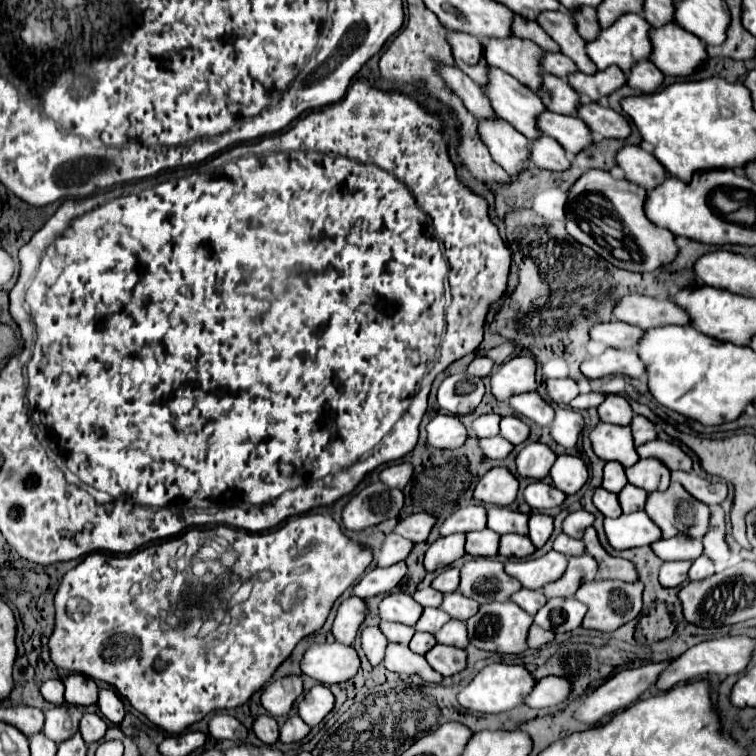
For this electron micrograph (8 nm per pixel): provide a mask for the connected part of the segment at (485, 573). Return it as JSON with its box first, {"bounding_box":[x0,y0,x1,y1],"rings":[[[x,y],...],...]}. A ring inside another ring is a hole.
{"bounding_box":[460,558,522,604],"rings":[[[472,558],[466,560],[462,566],[460,588],[464,596],[478,600],[480,604],[486,602],[506,602],[512,594],[522,590],[512,576],[504,572],[504,564],[492,558]]]}

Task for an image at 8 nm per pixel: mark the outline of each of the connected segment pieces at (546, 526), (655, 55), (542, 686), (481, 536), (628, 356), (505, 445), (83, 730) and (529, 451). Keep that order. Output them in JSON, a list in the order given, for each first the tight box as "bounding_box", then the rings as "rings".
[{"bounding_box":[530,514,554,548],"rings":[[[532,514],[530,516],[530,540],[536,548],[542,548],[550,534],[554,530],[554,518],[552,516],[546,516],[546,514]]]},{"bounding_box":[650,22,708,76],"rings":[[[676,22],[652,28],[650,38],[654,46],[650,60],[666,76],[690,76],[708,60],[702,40],[682,30]]]},{"bounding_box":[526,676,572,708],"rings":[[[546,676],[538,680],[538,686],[526,698],[530,708],[550,708],[568,700],[572,692],[572,682],[562,676]]]},{"bounding_box":[466,528,500,556],"rings":[[[490,528],[480,532],[470,532],[466,536],[466,554],[470,556],[496,556],[500,546],[500,536]]]},{"bounding_box":[580,348,646,378],"rings":[[[608,348],[608,352],[604,352],[602,356],[586,360],[580,366],[580,370],[588,378],[602,378],[608,374],[642,378],[646,374],[646,366],[636,354],[636,350],[616,350],[616,348]]]},{"bounding_box":[480,436,514,458],"rings":[[[494,436],[494,438],[484,438],[480,440],[480,446],[482,446],[482,452],[488,456],[488,458],[506,458],[512,450],[514,450],[514,444],[510,444],[508,440],[504,440],[502,436]]]},{"bounding_box":[80,712,108,744],"rings":[[[90,712],[84,714],[84,718],[80,722],[80,734],[82,734],[86,744],[100,742],[104,738],[106,730],[108,730],[108,726],[106,726],[106,722],[98,714],[90,714]]]},{"bounding_box":[516,442,556,480],"rings":[[[528,442],[516,458],[518,474],[542,480],[544,476],[548,476],[554,460],[556,460],[556,454],[546,444]]]}]

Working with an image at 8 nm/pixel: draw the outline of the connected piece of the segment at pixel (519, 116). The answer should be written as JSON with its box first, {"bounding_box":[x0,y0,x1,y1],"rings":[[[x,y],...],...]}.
{"bounding_box":[484,68,546,140],"rings":[[[490,68],[490,82],[484,90],[490,96],[496,114],[526,134],[528,140],[544,136],[544,132],[538,130],[538,116],[546,112],[546,106],[538,94],[498,68]]]}

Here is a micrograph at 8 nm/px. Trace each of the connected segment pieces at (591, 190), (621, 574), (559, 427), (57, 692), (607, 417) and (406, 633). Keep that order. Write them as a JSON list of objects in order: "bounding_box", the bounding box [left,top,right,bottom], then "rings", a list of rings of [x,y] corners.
[{"bounding_box":[566,170,676,272],"rings":[[[588,170],[582,174],[568,194],[566,206],[566,230],[568,234],[590,246],[598,256],[610,264],[630,272],[652,272],[664,264],[670,264],[676,254],[676,238],[664,228],[656,228],[644,214],[646,190],[628,180],[616,180],[610,172]]]},{"bounding_box":[582,526,638,582],"rings":[[[590,526],[582,538],[586,542],[586,552],[598,562],[598,574],[604,580],[622,580],[622,582],[636,582],[638,580],[638,572],[634,562],[626,560],[626,558],[618,558],[618,556],[610,556],[600,540],[596,530]]]},{"bounding_box":[550,408,584,448],"rings":[[[568,408],[568,410],[556,410],[556,418],[550,426],[552,430],[552,438],[562,444],[564,448],[574,448],[578,442],[578,436],[582,432],[584,426],[584,418],[580,412]]]},{"bounding_box":[40,680,66,706],"rings":[[[46,680],[46,682],[40,686],[40,692],[42,692],[42,696],[44,696],[48,702],[52,702],[52,704],[56,704],[56,706],[60,706],[60,704],[66,702],[66,700],[64,700],[64,684],[62,684],[62,680]]]},{"bounding_box":[598,396,634,426],"rings":[[[606,396],[604,404],[598,406],[598,414],[600,414],[602,422],[620,424],[620,426],[628,426],[634,416],[634,412],[624,396]]]},{"bounding_box":[380,622,416,644],"rings":[[[380,622],[380,630],[390,642],[400,642],[400,644],[408,644],[416,632],[410,626],[402,626],[402,624],[394,624],[394,622]]]}]

